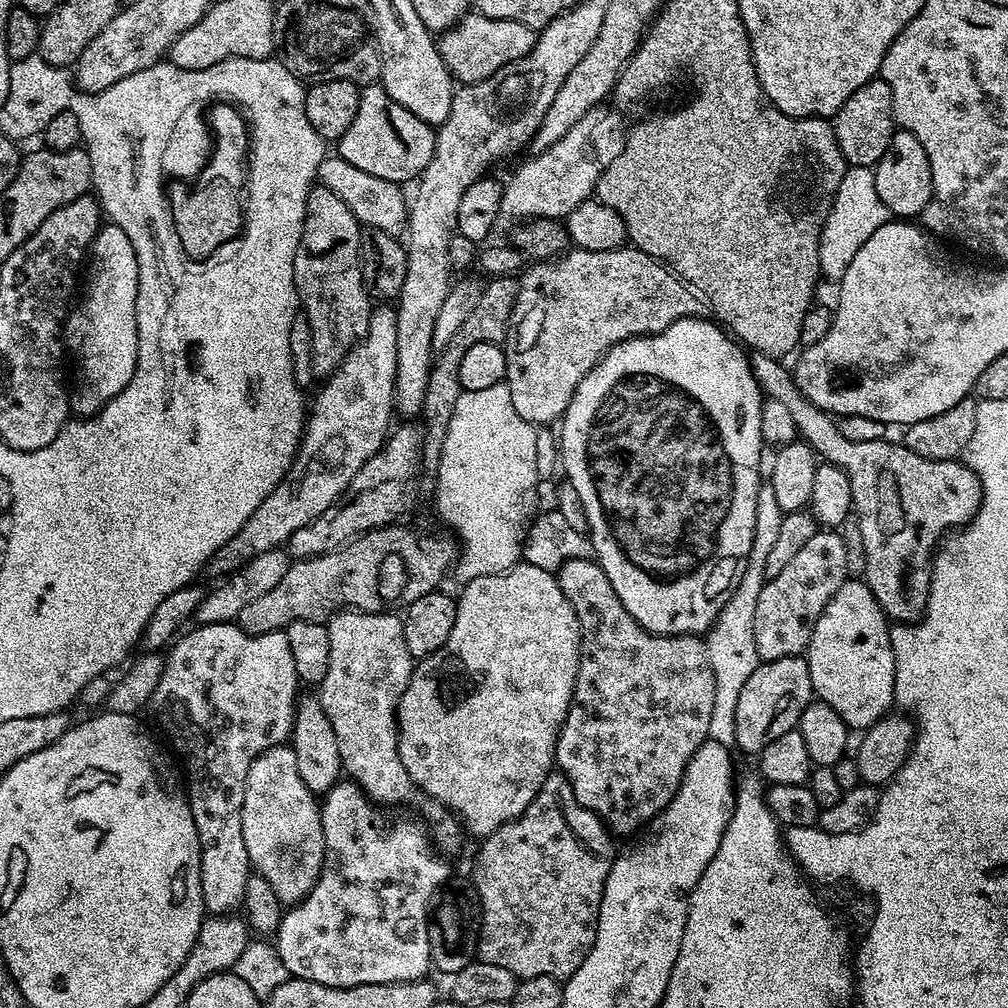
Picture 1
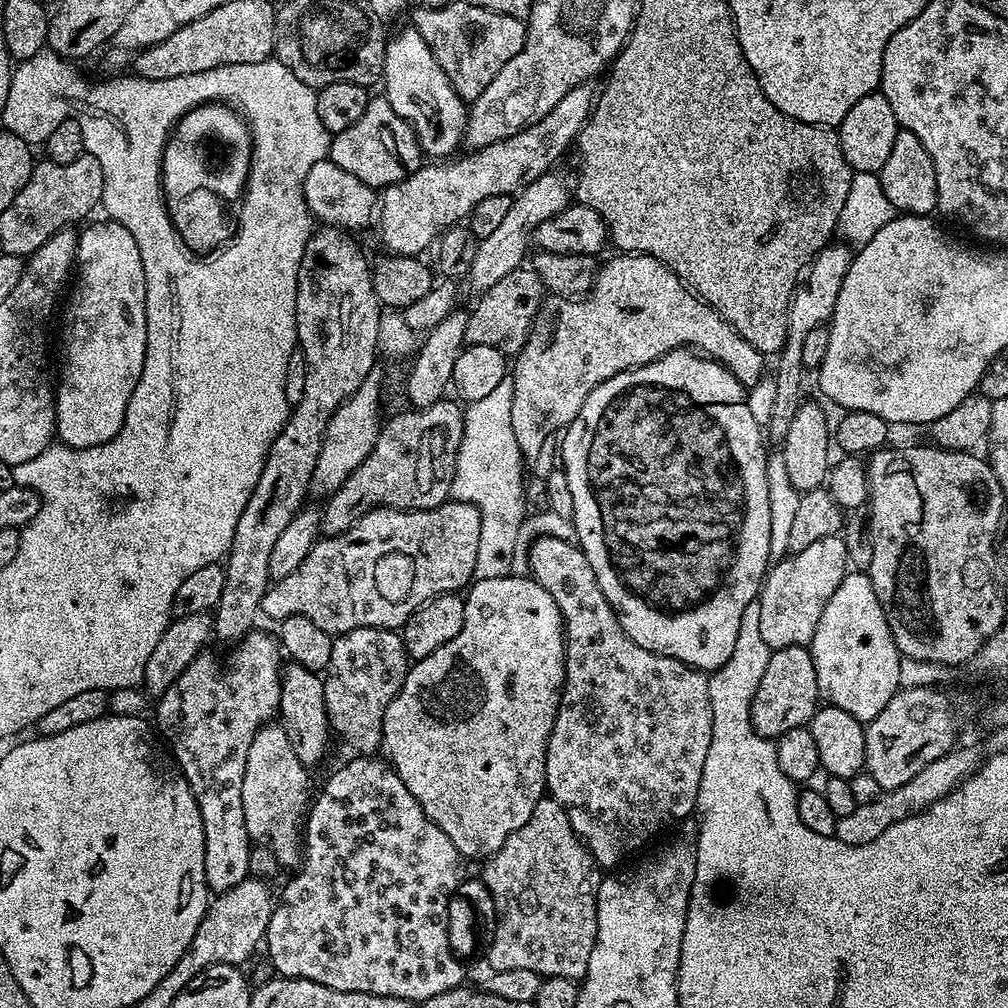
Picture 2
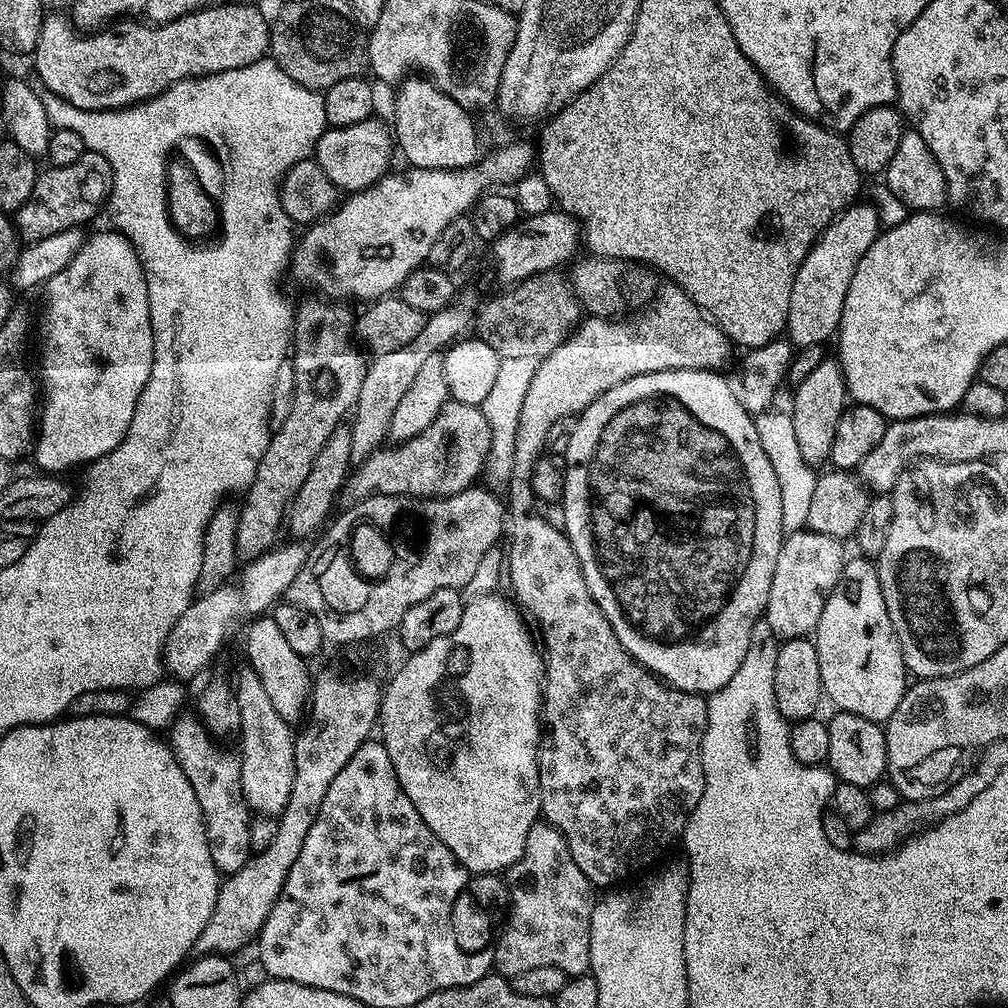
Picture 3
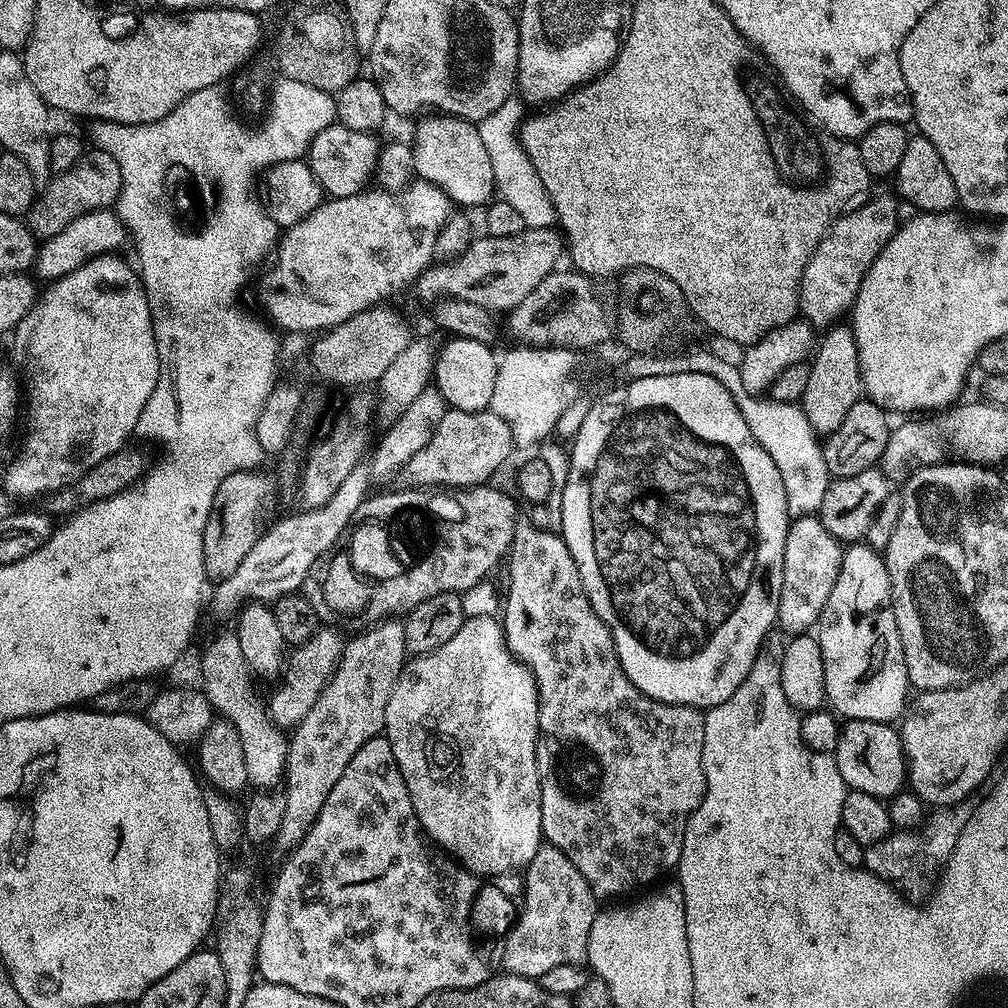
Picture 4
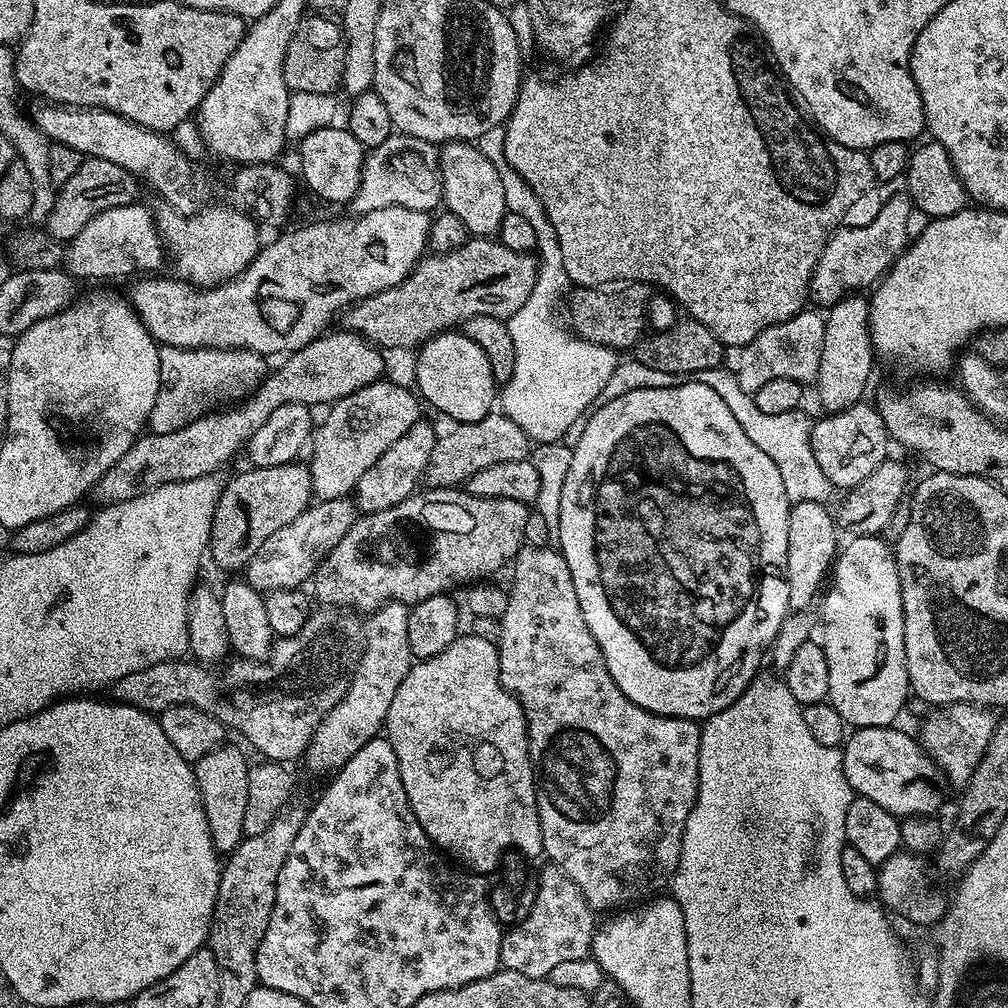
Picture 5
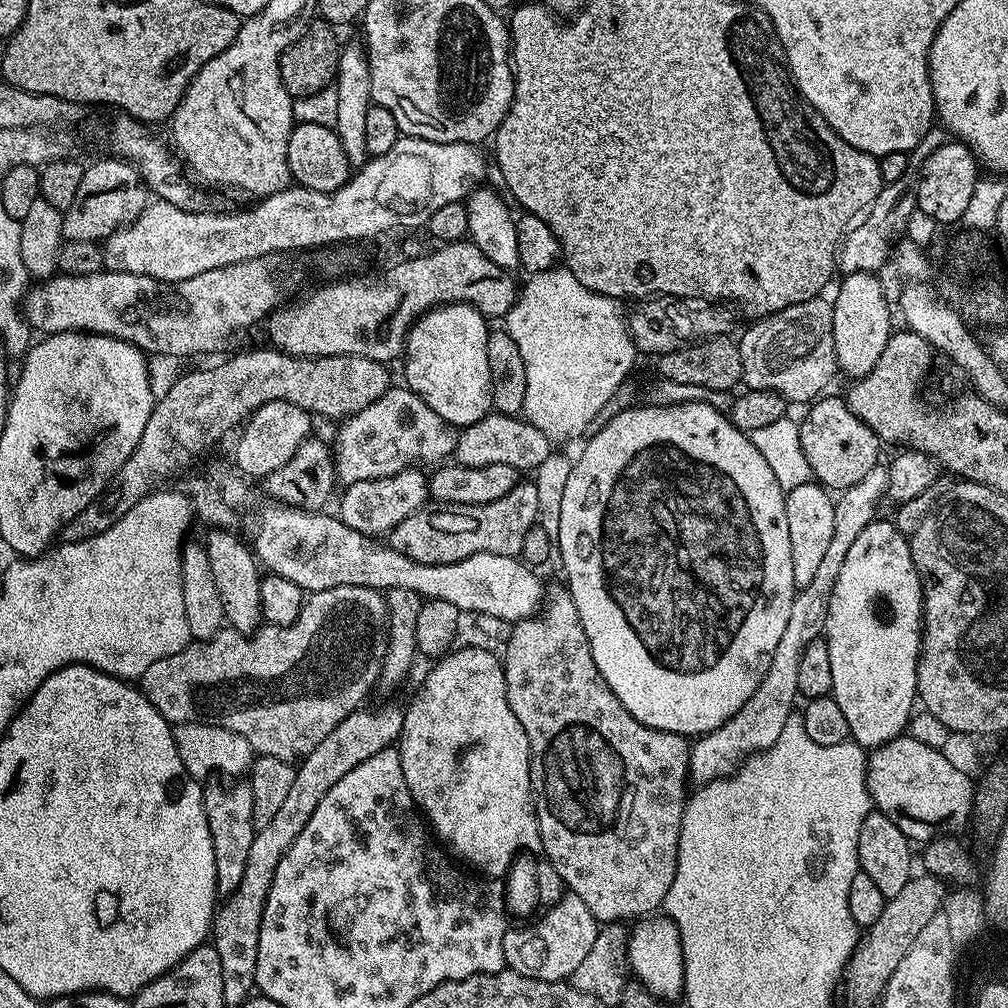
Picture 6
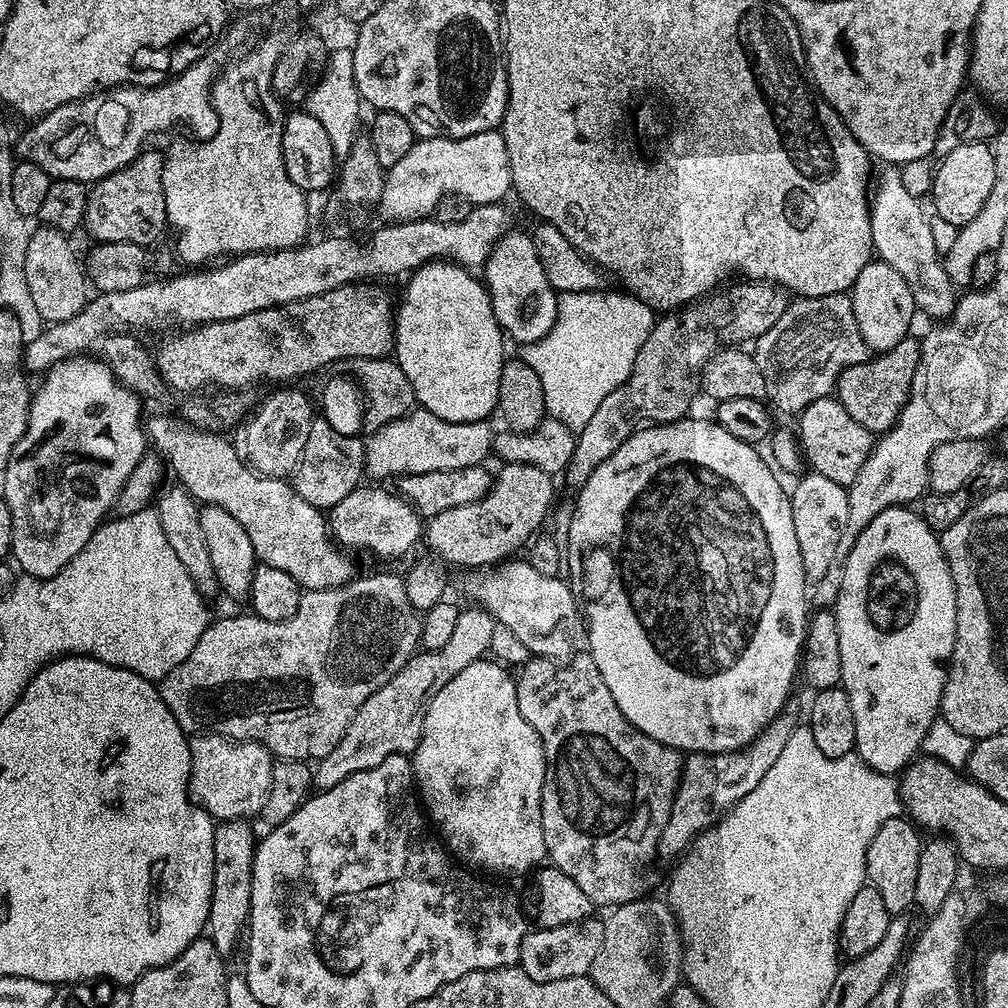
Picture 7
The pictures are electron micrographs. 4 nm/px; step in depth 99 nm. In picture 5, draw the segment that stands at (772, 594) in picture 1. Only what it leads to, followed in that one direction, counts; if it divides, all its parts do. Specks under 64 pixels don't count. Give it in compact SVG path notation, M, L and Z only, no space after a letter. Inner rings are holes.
M798 502L788 509L788 553L786 554L786 582L790 586L789 609L808 610L812 599L821 595L826 577L838 555L836 532L838 524L828 513L829 505L818 502Z

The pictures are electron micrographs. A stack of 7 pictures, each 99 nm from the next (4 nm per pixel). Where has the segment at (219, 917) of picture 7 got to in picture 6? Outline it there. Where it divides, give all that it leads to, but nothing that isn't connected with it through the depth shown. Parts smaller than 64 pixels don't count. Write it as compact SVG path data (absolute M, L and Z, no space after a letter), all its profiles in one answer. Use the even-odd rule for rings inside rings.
M209 783L204 788L204 809L206 822L210 826L210 842L214 846L216 890L221 897L226 897L234 891L238 882L242 882L242 870L246 870L246 858L250 855L250 842L254 842L257 827L254 822L254 798L251 783L220 783L224 784Z

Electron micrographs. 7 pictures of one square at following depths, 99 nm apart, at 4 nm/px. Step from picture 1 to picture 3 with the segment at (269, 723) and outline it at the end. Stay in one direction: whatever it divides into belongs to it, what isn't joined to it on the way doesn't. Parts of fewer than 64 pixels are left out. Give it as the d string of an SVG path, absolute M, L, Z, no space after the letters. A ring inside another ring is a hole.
M180 714L170 729L170 747L178 766L182 766L182 774L190 778L190 786L194 786L194 795L198 798L198 806L202 806L206 838L210 846L210 858L214 862L217 873L231 874L242 870L248 864L248 857L253 855L250 846L250 809L244 800L244 791L240 781L240 758L235 751L227 752L219 748L210 735L208 728L199 715L186 716Z

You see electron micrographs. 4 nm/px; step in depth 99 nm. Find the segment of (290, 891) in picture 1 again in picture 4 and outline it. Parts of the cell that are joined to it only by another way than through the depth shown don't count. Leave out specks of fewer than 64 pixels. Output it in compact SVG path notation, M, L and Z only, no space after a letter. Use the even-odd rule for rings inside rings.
M235 634L218 636L205 648L200 656L200 672L204 675L204 695L217 713L235 724L242 738L242 754L246 754L249 785L256 790L275 789L284 778L289 737L283 736L279 726L268 717L268 708L263 698L256 693L257 681L248 668Z

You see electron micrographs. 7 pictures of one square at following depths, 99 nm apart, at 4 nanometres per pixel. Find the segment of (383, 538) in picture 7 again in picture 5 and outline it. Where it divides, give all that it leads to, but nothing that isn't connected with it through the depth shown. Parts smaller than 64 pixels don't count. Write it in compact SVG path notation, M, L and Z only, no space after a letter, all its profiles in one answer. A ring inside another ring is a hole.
M417 420L414 426L410 426L410 430L406 430L406 434L402 434L402 438L398 438L398 442L394 442L394 446L390 446L390 450L386 450L386 454L378 458L378 462L374 462L374 466L370 466L370 470L366 470L366 474L362 474L362 478L358 478L354 501L361 513L390 510L390 506L398 506L398 502L419 489L416 487L419 486L420 480L422 484L425 479L430 454L434 454L438 439L438 432L435 432L426 420Z

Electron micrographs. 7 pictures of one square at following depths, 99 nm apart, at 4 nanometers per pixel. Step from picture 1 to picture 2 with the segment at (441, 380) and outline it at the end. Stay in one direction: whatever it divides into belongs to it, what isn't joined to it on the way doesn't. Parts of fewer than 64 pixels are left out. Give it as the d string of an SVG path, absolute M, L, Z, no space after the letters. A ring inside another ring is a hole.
M531 266L510 270L510 274L494 282L490 290L479 293L477 300L480 301L468 312L465 345L494 346L508 354L522 351L545 299L546 289L542 278Z

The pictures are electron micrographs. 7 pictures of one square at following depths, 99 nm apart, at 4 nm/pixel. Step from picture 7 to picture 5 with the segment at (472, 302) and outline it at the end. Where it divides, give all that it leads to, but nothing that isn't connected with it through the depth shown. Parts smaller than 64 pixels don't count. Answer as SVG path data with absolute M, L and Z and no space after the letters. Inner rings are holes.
M445 330L424 341L419 352L420 357L414 360L414 384L425 405L433 404L456 424L478 422L493 411L498 400L498 385L492 376L490 362L486 362L486 354L482 354L482 346L475 344L463 331Z

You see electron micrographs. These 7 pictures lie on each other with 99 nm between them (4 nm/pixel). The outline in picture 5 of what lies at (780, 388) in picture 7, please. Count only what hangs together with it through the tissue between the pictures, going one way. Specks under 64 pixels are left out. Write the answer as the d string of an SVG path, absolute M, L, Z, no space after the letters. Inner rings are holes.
M811 310L799 312L794 314L794 318L786 318L786 322L778 322L762 330L762 334L754 338L754 342L739 349L740 361L734 365L734 371L738 378L738 386L742 386L742 390L754 393L773 378L794 378L801 382L815 381L818 362L822 358L825 313L820 310L814 311L818 312Z

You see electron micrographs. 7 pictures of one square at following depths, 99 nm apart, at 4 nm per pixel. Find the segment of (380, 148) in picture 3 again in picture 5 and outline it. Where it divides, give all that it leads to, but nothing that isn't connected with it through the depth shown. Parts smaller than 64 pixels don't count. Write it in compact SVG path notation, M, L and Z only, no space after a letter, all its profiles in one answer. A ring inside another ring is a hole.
M329 126L319 128L306 134L299 141L300 172L304 175L304 184L320 200L328 204L347 205L354 198L362 182L362 170L366 149L360 145L358 138L350 134L347 127Z

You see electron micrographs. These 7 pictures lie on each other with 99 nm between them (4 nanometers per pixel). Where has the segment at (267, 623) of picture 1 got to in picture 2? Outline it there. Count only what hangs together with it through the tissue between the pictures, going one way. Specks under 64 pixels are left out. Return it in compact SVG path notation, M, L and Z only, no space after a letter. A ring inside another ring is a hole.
M449 499L437 508L432 508L432 514L426 510L405 510L403 508L371 508L365 516L358 518L350 530L343 532L341 536L324 536L317 539L315 546L302 558L302 566L294 570L294 574L286 574L286 578L275 581L265 592L260 603L260 612L268 615L273 622L279 622L290 618L294 614L302 614L302 618L310 618L322 630L326 630L333 638L341 632L358 630L359 628L390 628L403 629L404 623L414 614L416 608L420 608L430 598L440 596L444 592L459 593L467 589L474 580L474 562L478 562L478 538L482 528L480 512L473 504L467 504L461 500ZM400 530L412 530L414 534L422 536L422 548L432 556L432 564L428 564L430 570L416 570L416 582L412 596L408 600L402 600L402 610L396 610L394 606L386 604L380 598L380 586L378 581L378 567L380 554L390 548L390 536L398 534Z

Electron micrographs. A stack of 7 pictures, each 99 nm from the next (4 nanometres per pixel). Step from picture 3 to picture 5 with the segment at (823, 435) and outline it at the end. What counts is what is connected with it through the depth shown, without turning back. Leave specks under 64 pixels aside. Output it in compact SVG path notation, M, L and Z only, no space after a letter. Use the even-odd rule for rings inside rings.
M848 294L827 309L824 318L822 358L814 381L825 413L841 412L865 399L868 379L872 376L874 349L868 330L868 300L860 294Z

